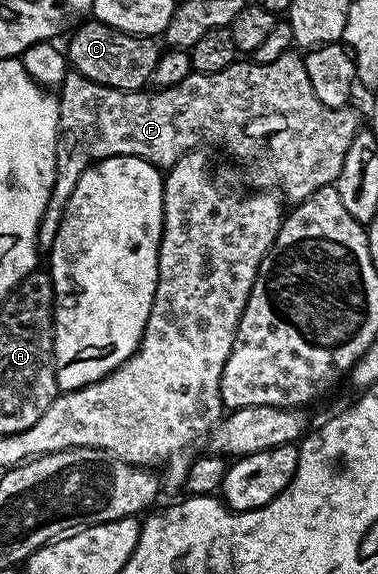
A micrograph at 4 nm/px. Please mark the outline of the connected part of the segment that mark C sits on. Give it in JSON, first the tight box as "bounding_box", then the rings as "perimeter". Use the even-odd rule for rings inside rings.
{"bounding_box":[66,22,162,91],"perimeter":[[[87,22],[73,33],[72,40],[66,46],[67,62],[71,70],[84,79],[119,91],[147,88],[162,54],[161,48],[156,48],[157,40],[146,35],[122,33],[105,23]]]}

